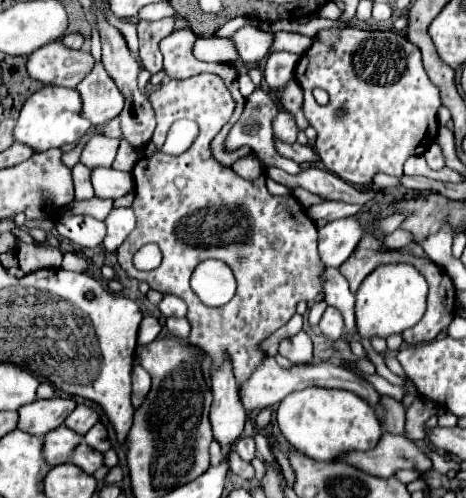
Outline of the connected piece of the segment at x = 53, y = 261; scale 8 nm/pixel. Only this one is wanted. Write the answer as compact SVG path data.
M19 241L17 259L19 259L19 267L25 273L31 273L37 269L57 269L63 260L63 253L57 247L49 247L43 243L27 245Z

